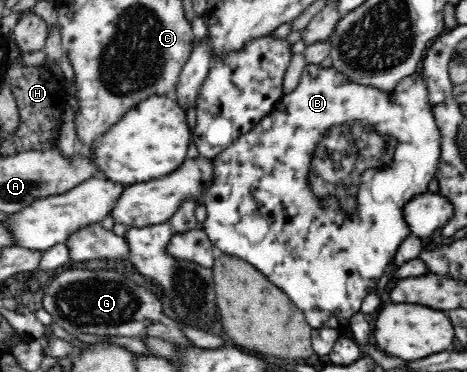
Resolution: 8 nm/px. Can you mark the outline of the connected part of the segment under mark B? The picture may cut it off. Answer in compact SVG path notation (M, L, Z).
M306 65L302 77L292 93L283 94L275 103L272 111L265 115L260 123L228 148L221 151L212 161L214 164L214 181L205 191L203 204L206 206L206 219L203 221L203 230L210 241L215 245L217 252L230 254L243 259L258 269L270 282L278 286L294 305L304 314L310 327L332 327L343 333L349 328L352 315L360 311L364 297L368 297L377 287L386 267L393 263L398 247L408 235L410 228L404 219L404 205L414 199L416 195L428 190L428 183L435 179L440 161L440 147L442 137L436 126L432 106L428 102L426 82L420 72L410 75L396 84L389 92L380 88L352 83L340 71L332 67Z

